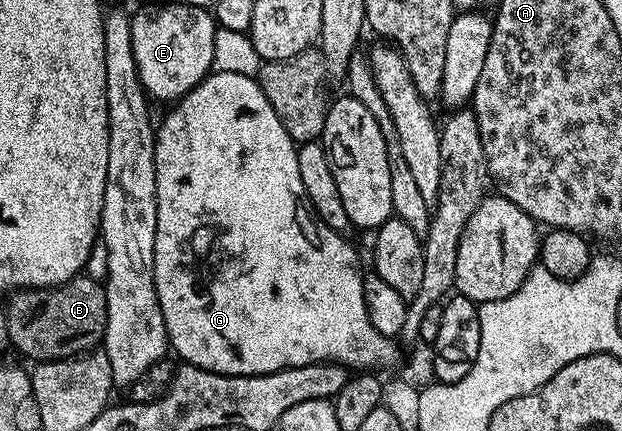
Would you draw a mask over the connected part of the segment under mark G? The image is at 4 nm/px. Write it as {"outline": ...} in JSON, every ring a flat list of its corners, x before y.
{"outline":[[213,71,170,107,173,108,169,116,159,123,155,131,157,224,153,254,155,289,163,313,165,333,169,336,169,347,177,350,184,362,220,375,266,375,312,363,339,363,346,369,356,369,361,363,361,306,365,304,363,271,357,268,357,255,352,245,343,240,345,238,338,232,319,226,305,198,303,181,299,178,298,144,294,143,287,129,283,129,279,117,275,117,275,109,271,109,256,78]]}

